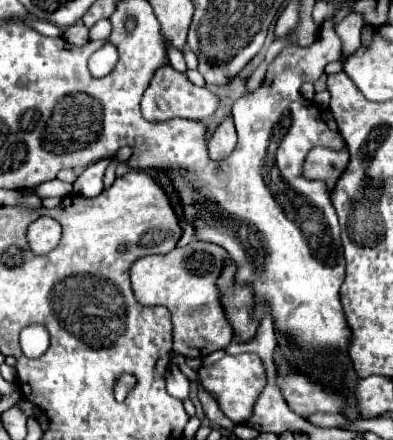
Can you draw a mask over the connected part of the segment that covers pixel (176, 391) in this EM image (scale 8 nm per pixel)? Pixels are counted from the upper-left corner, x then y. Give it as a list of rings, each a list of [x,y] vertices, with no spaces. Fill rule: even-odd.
[[[171,365],[169,371],[165,371],[165,381],[167,381],[167,393],[177,397],[177,399],[185,399],[189,395],[189,379],[181,373],[181,369],[177,365]]]

